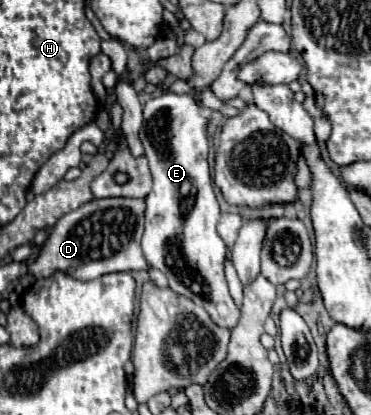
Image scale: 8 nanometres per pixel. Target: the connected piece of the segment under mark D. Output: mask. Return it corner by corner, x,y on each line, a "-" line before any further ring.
93,199
73,213
63,215
51,229
47,241
39,249
37,261
29,267
29,275
45,279
61,271
77,281
91,281
107,273
149,269
143,263
141,235
143,235
143,199

